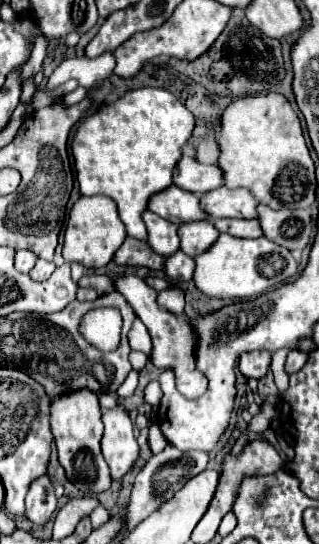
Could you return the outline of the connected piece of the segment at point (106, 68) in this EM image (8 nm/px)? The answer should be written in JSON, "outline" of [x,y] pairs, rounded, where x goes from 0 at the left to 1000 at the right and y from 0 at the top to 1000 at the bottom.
{"outline":[[[323,97],[298,107],[197,108],[191,119],[160,134],[135,167],[154,171],[216,145],[241,145],[248,156],[260,156],[266,164],[304,164],[329,145],[342,145],[354,138],[354,123],[361,123],[354,97]]]}

